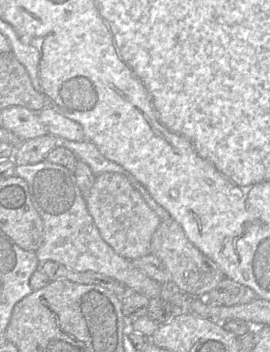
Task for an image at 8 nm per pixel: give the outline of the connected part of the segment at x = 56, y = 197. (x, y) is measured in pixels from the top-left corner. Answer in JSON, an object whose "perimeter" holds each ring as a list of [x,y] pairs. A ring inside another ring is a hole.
{"perimeter":[[[43,160],[36,164],[17,165],[16,175],[27,182],[33,205],[43,220],[44,240],[35,251],[40,264],[54,261],[76,272],[97,272],[118,281],[129,292],[148,299],[161,298],[164,286],[137,269],[130,260],[117,254],[103,240],[87,209],[74,173],[65,166]]]}

